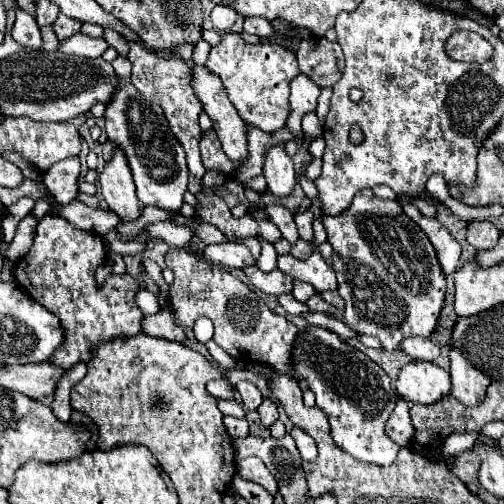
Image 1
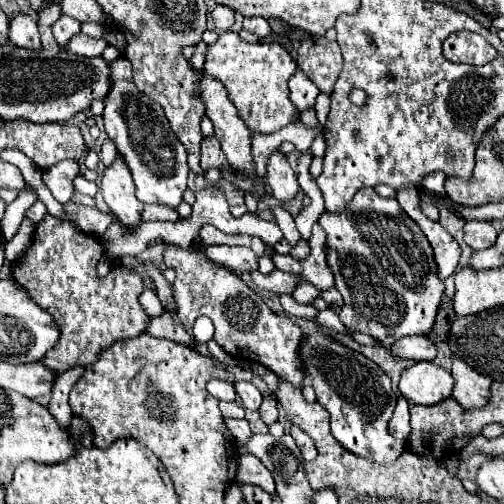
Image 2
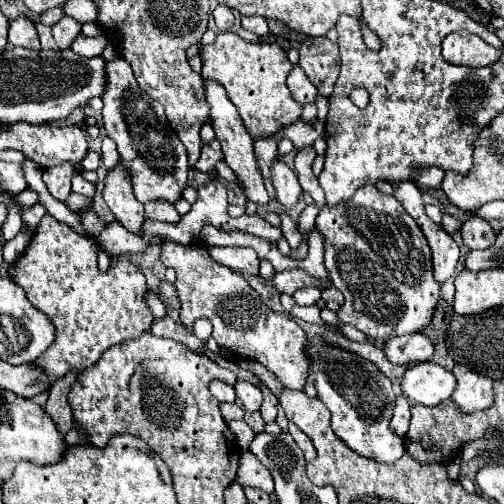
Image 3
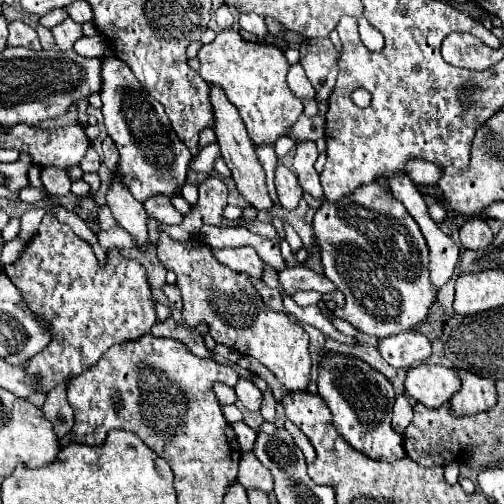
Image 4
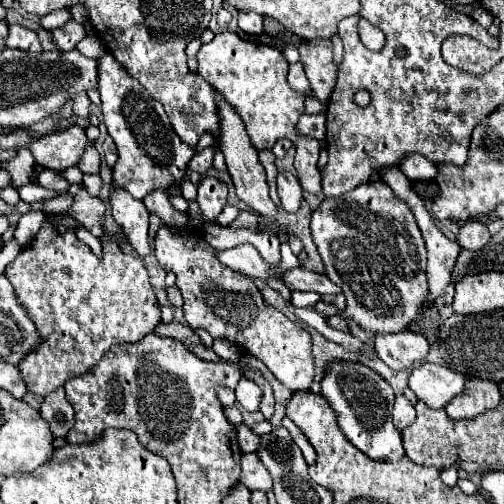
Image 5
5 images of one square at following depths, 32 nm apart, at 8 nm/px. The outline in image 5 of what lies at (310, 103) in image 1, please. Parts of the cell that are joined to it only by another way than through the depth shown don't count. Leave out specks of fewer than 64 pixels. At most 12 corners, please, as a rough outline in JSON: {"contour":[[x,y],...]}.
{"contour":[[290,64],[288,82],[294,90],[310,92],[302,64]]}

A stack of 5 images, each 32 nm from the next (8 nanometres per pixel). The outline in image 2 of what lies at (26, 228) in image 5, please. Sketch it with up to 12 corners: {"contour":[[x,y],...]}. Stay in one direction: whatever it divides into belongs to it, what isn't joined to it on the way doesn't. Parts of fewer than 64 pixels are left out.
{"contour":[[38,200],[26,212],[34,226],[44,218],[46,206]]}

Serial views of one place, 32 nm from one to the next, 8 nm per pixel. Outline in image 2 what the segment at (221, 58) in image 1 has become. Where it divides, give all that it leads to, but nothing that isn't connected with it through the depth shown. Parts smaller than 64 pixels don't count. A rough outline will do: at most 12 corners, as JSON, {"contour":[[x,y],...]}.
{"contour":[[220,32],[202,72],[220,80],[250,132],[272,134],[298,110],[280,44]]}

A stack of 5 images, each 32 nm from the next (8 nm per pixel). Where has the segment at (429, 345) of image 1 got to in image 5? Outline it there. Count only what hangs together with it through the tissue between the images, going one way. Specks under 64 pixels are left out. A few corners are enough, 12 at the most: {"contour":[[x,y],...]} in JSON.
{"contour":[[410,330],[374,336],[392,370],[426,358],[428,340]]}

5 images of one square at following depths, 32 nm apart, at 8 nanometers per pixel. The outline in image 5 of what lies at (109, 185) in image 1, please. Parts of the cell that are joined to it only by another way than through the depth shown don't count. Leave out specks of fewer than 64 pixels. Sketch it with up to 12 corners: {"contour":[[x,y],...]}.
{"contour":[[110,192],[110,210],[128,244],[152,252],[148,210],[126,192]]}

